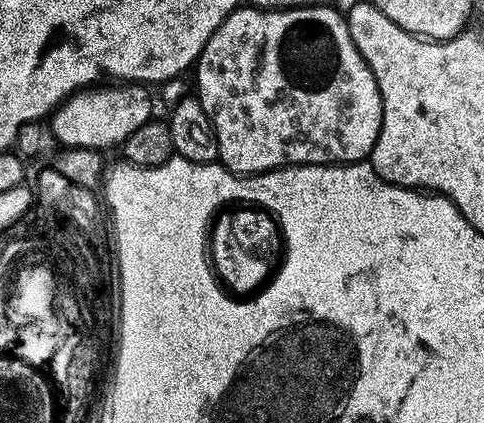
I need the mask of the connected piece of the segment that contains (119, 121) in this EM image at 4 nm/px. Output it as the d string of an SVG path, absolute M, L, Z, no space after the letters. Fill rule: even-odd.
M139 84L97 86L72 94L52 114L49 127L58 145L71 149L85 147L90 150L104 151L105 148L120 147L125 139L142 124L152 119L153 102L146 90Z

